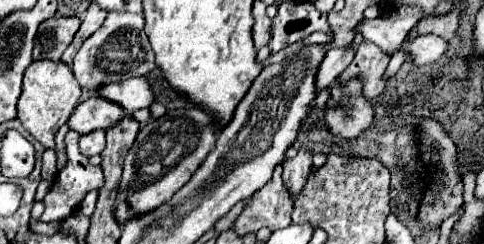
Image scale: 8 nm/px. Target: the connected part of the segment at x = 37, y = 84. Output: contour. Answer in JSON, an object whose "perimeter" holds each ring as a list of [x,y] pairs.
{"perimeter":[[[34,61],[26,73],[24,73],[24,85],[22,85],[22,95],[18,99],[18,121],[24,125],[24,129],[40,141],[46,149],[56,149],[54,135],[56,131],[68,121],[76,105],[80,103],[82,89],[78,81],[72,75],[72,69],[58,61]]]}

